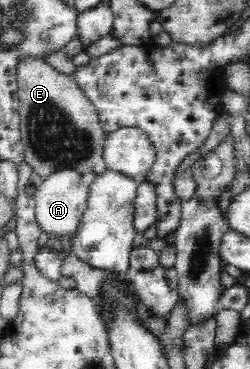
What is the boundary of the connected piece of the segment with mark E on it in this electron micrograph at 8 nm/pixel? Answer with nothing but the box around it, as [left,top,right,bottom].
[17,55,107,179]

